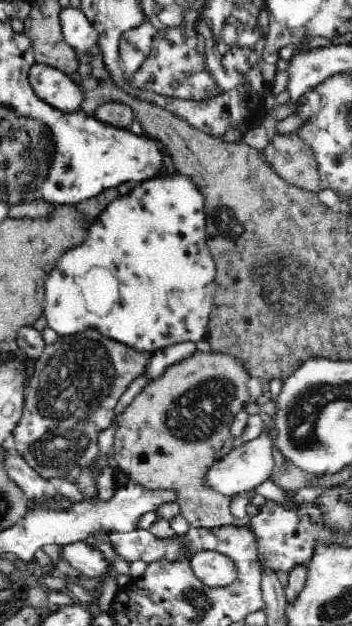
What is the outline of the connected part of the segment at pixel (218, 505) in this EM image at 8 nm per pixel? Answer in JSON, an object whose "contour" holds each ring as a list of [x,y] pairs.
{"contour":[[[198,351],[191,357],[169,366],[165,374],[145,384],[141,392],[115,418],[112,457],[119,470],[127,476],[129,482],[133,482],[133,485],[142,486],[147,490],[177,489],[180,514],[193,528],[219,528],[233,522],[229,506],[231,497],[205,486],[202,476],[217,460],[215,452],[223,448],[221,444],[225,444],[225,440],[230,437],[235,415],[249,400],[248,380],[248,372],[233,356]]]}

